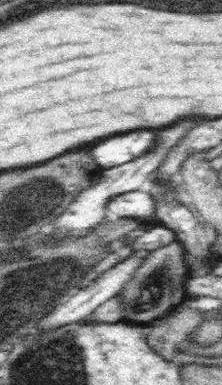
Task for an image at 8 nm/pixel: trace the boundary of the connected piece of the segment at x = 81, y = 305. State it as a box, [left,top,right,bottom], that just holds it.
[42,248,150,328]

